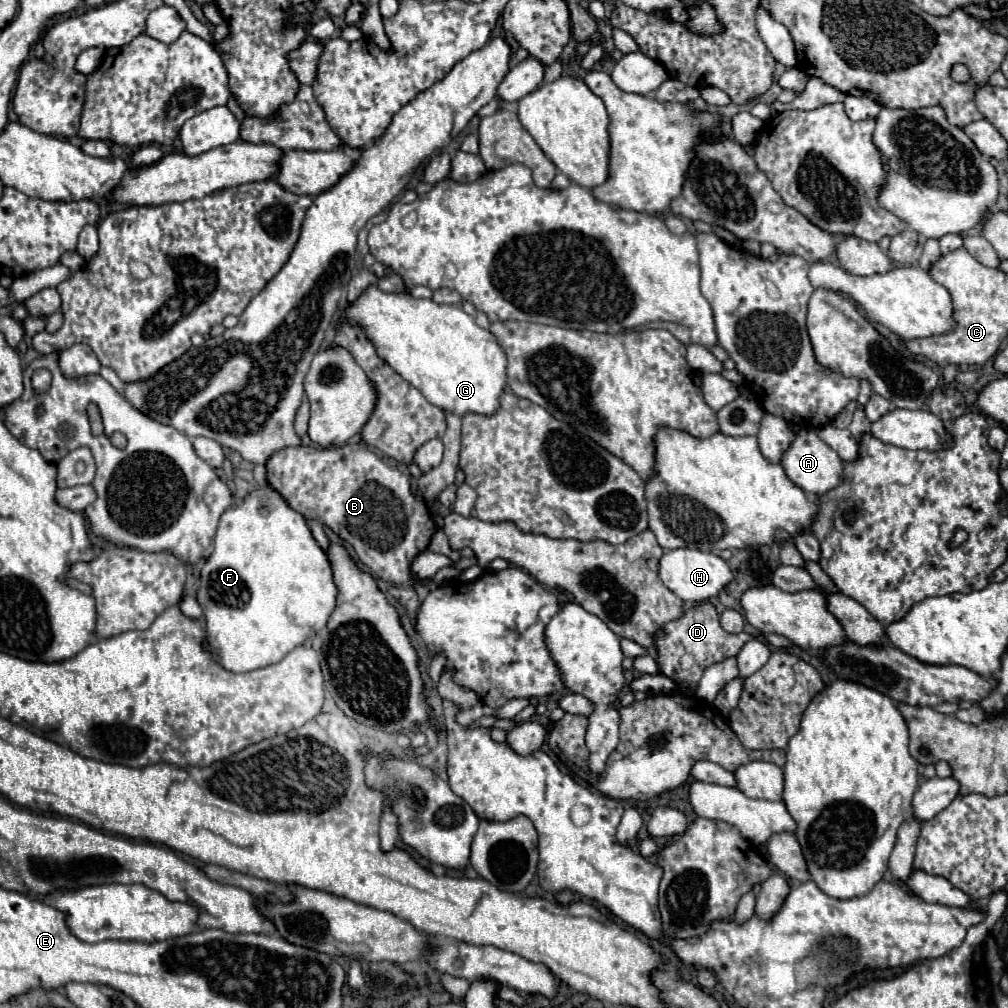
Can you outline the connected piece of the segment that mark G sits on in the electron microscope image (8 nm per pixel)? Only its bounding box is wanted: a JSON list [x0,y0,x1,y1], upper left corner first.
[344,286,508,418]

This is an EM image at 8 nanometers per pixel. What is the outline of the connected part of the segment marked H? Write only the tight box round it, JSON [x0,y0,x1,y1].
[660,548,734,604]

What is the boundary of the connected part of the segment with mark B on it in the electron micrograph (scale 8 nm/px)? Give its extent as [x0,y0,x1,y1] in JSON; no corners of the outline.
[268,444,438,586]

